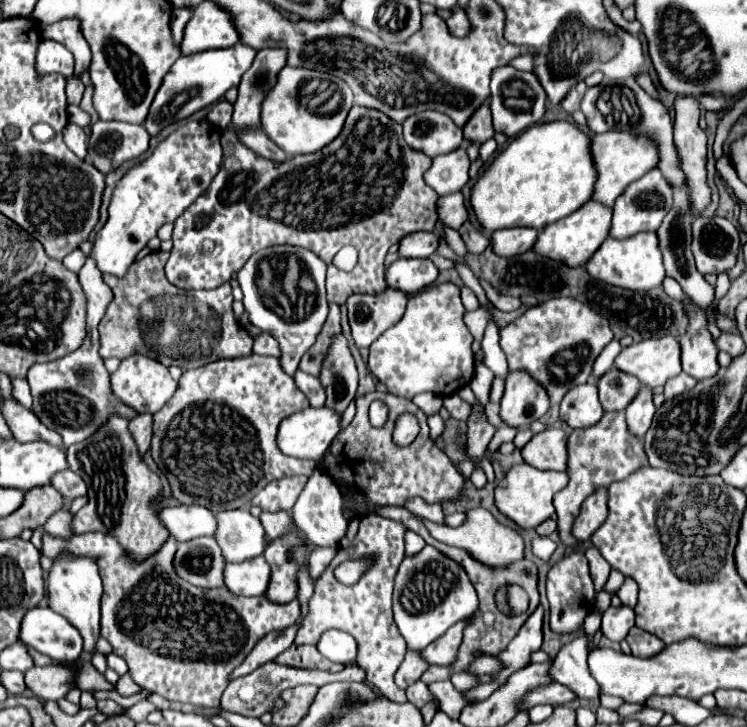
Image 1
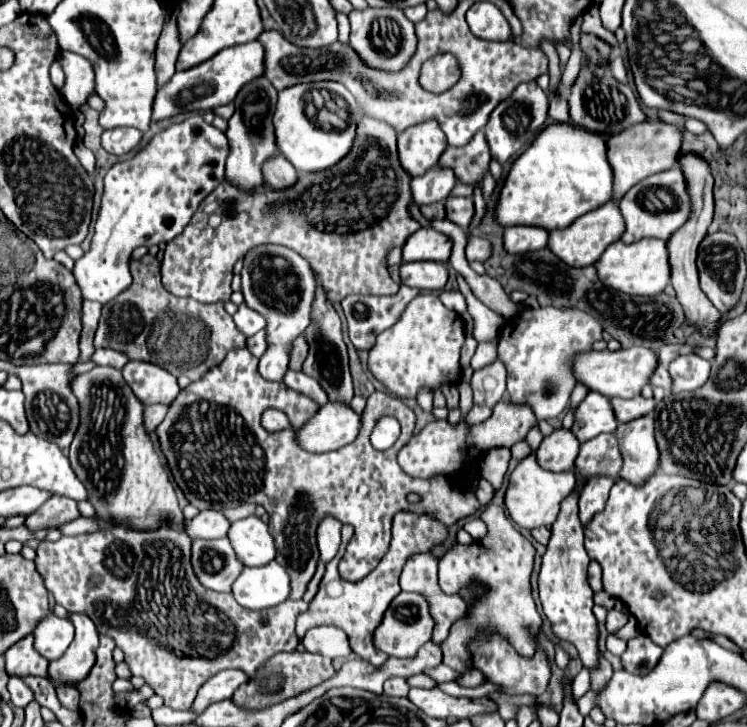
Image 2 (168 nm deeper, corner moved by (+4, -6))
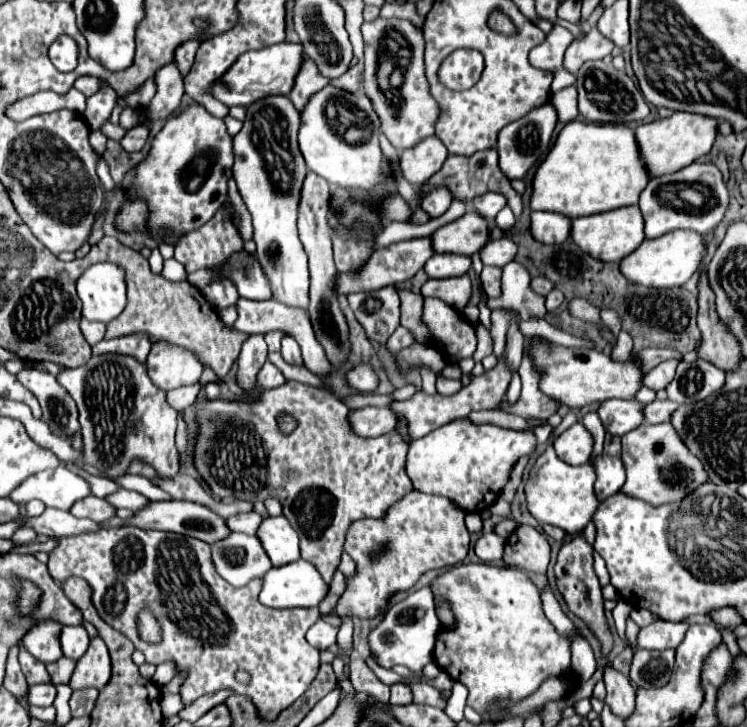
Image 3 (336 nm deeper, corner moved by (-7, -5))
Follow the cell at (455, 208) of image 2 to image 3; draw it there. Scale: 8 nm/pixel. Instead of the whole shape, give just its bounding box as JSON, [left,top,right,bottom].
[473,192,507,220]

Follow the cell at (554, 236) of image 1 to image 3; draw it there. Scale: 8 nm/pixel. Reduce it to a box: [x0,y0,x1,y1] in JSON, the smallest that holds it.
[571,206,645,262]

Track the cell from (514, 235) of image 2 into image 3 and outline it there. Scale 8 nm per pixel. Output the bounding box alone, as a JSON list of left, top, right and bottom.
[531,212,571,244]

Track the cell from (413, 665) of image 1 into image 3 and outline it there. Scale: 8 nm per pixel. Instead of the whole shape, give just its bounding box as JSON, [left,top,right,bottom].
[389,682,411,706]

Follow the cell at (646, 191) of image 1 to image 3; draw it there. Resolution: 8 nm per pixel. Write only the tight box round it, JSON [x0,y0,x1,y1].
[639,162,729,238]

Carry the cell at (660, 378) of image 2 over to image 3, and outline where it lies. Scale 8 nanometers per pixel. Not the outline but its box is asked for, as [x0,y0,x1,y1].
[643,360,679,390]

